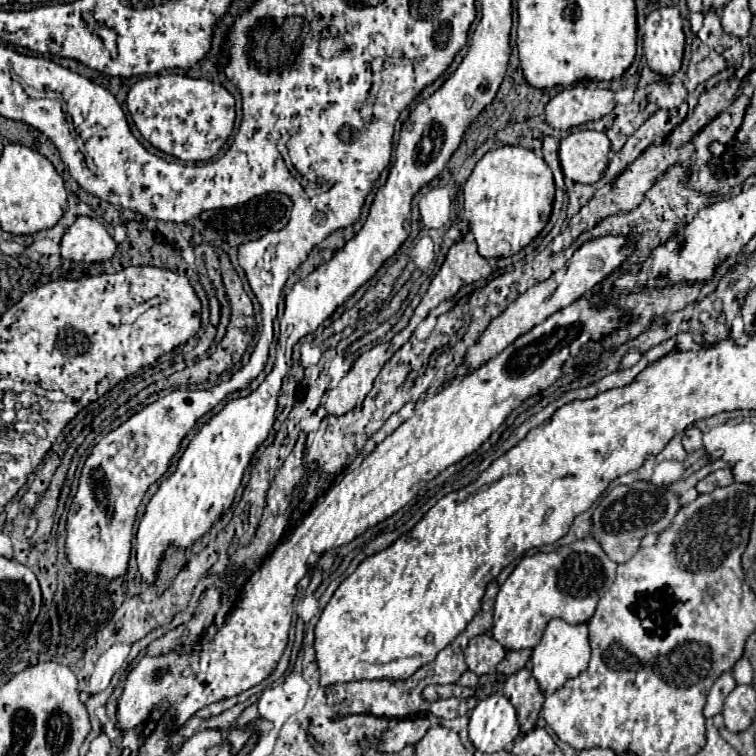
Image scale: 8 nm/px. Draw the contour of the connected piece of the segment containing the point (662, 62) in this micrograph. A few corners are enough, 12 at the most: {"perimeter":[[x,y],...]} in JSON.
{"perimeter":[[676,7],[644,23],[644,57],[660,75],[682,66],[685,34]]}

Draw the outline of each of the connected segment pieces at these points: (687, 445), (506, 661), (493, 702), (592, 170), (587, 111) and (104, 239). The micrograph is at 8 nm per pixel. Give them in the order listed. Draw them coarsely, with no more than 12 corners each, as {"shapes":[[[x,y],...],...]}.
{"shapes":[[[696,426],[687,428],[682,445],[688,453],[702,447],[703,433]],[[530,649],[508,651],[498,673],[508,675],[526,667]],[[502,693],[470,713],[468,739],[480,753],[508,749],[520,727]],[[600,131],[560,141],[564,177],[596,183],[608,167],[610,141]],[[570,87],[544,109],[552,129],[598,121],[614,109],[610,89]],[[78,217],[62,237],[62,257],[108,261],[116,243],[102,223]]]}

